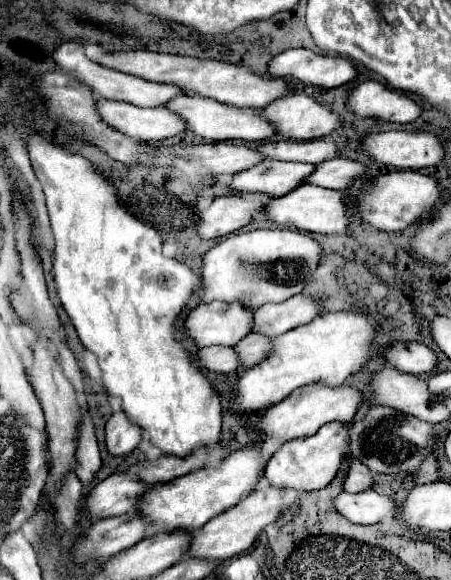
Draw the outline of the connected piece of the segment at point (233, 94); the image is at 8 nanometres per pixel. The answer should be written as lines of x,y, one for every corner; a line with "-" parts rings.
138,50
138,52
112,52
112,54
106,54
104,58
98,58
96,62
106,68
144,78
148,82
172,84
172,86
180,88
186,96
212,98
212,100
232,104
238,108
244,108
244,106
246,108
264,108
272,100
292,92
292,88
280,78
262,78
244,66
216,62
216,60
198,60
198,58
190,58
190,56
174,56
174,54

